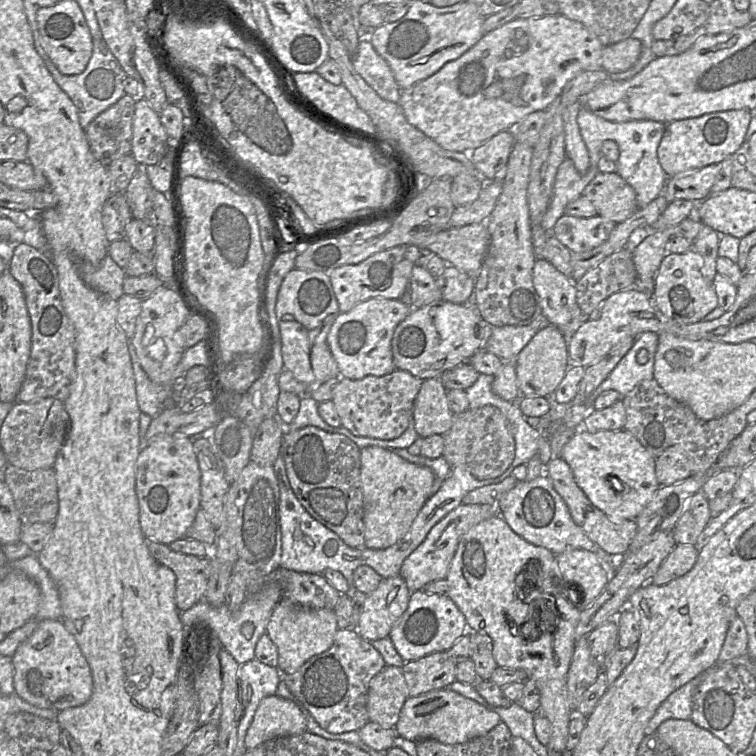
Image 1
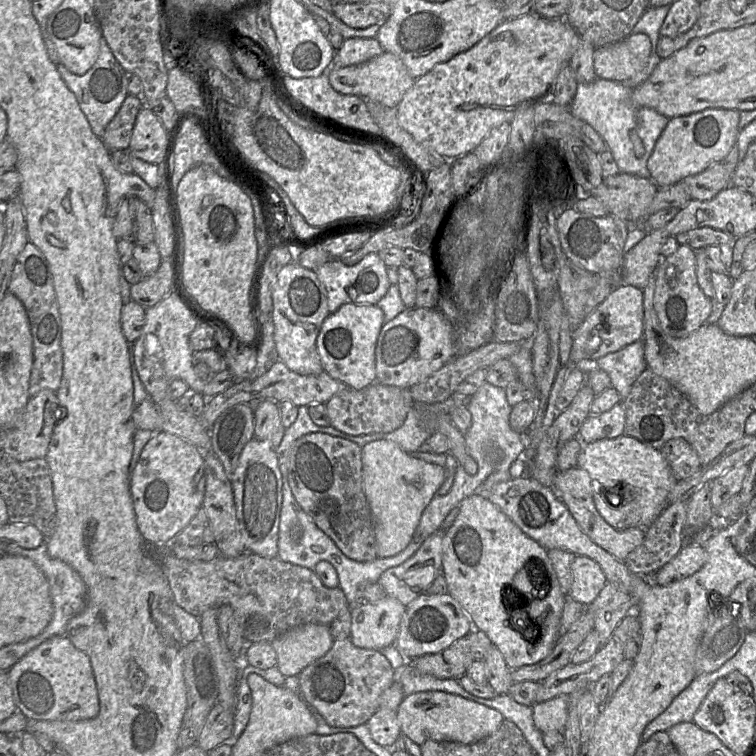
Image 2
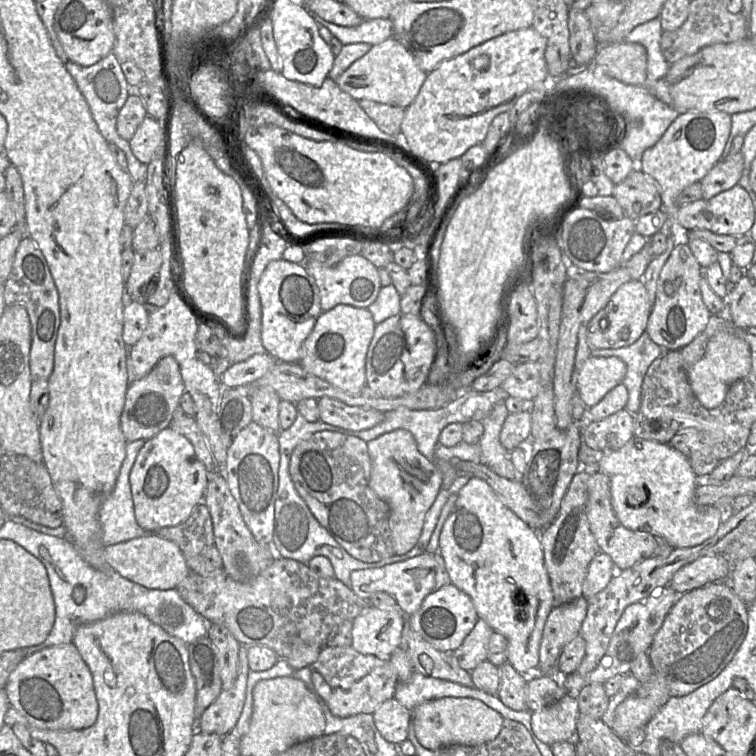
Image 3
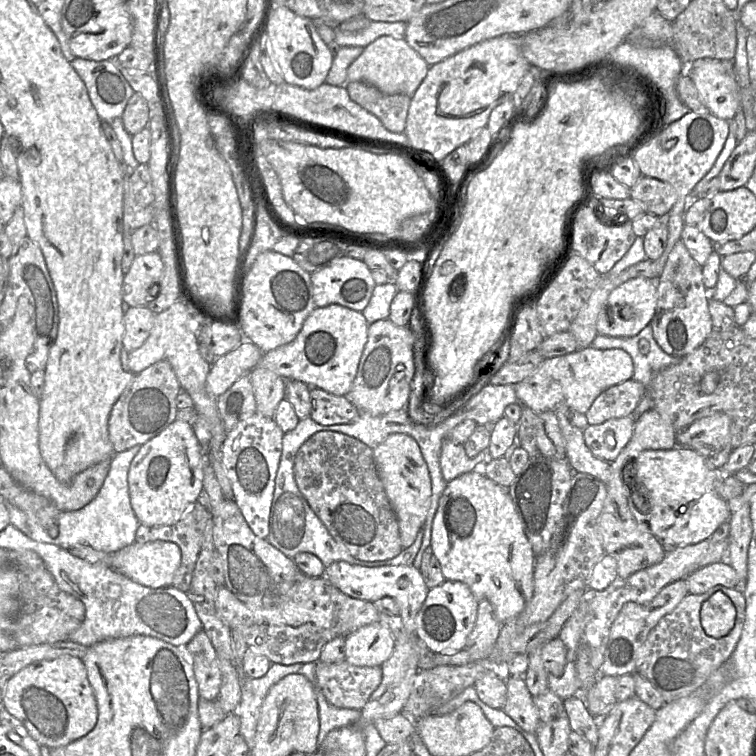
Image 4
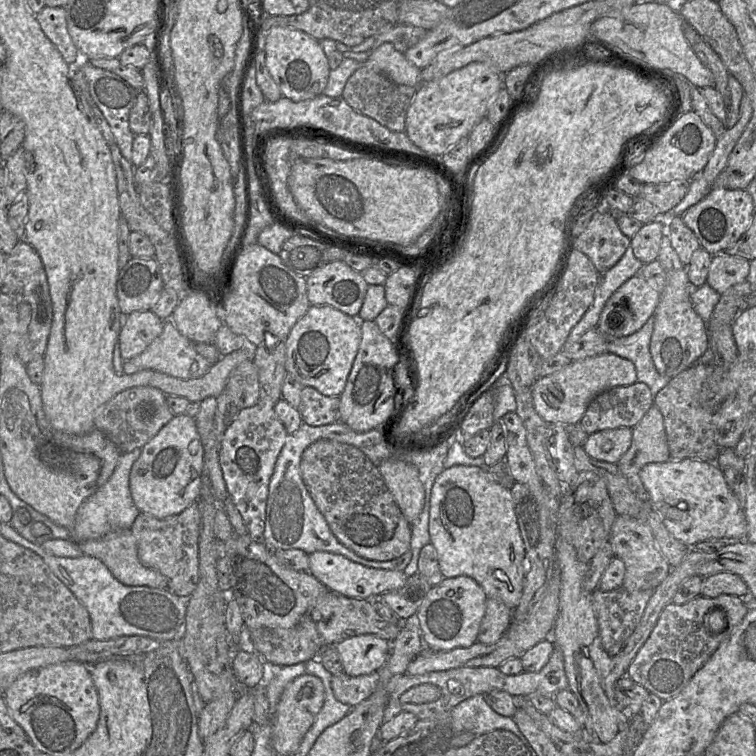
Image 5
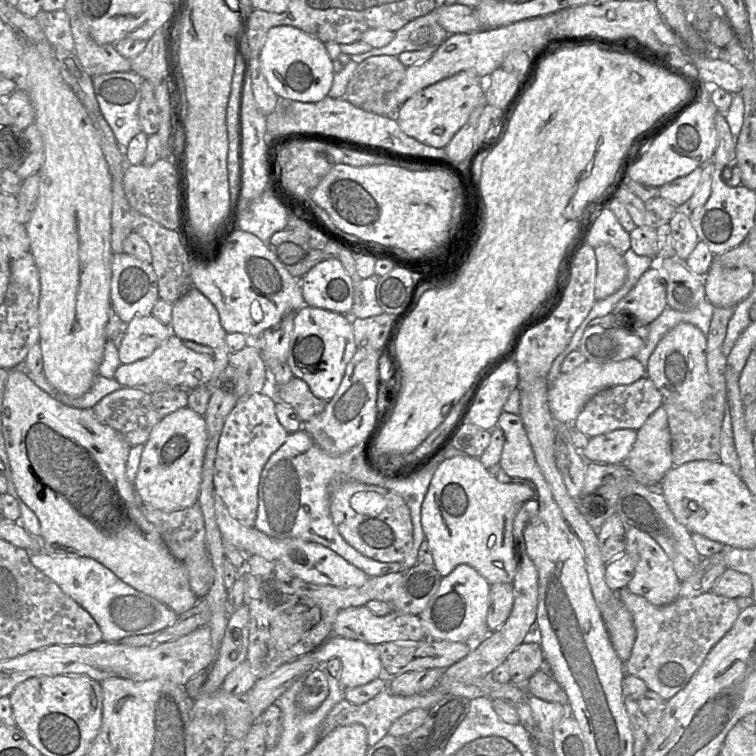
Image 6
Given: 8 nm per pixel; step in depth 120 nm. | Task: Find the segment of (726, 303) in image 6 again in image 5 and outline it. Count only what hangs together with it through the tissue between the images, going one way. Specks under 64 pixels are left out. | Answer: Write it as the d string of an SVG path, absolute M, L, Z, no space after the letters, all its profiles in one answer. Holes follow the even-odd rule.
M719 253L713 256L706 283L720 295L747 280L750 261L739 256Z

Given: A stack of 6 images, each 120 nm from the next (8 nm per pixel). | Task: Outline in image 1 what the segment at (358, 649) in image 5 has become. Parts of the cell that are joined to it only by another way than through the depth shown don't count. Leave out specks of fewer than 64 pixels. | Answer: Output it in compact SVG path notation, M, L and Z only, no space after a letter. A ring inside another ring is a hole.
M400 575L383 578L376 590L366 595L358 634L369 642L389 637L408 608L410 593Z

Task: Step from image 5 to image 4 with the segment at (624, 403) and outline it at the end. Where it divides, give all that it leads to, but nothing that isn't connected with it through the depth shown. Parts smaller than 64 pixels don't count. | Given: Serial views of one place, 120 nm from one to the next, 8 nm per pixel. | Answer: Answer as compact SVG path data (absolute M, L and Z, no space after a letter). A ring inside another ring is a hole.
M632 379L603 391L587 411L588 425L631 416L646 393L646 387Z

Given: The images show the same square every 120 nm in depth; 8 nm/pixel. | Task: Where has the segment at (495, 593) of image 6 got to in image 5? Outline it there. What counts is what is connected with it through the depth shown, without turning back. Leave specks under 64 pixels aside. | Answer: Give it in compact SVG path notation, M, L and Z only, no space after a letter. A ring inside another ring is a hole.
M487 599L485 615L482 619L477 642L491 645L497 642L512 622L512 612L503 602Z

